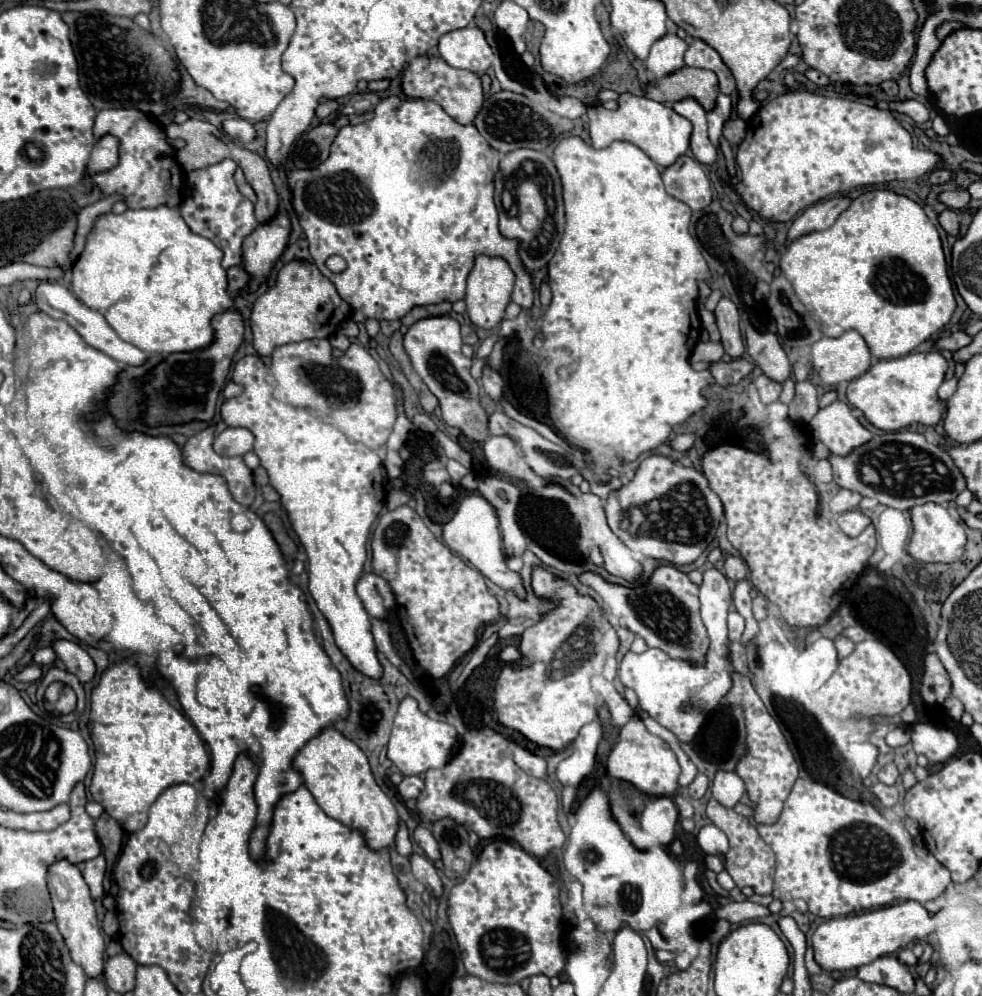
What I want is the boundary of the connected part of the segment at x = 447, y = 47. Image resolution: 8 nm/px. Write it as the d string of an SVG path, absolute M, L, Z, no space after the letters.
M478 27L456 29L440 37L438 55L454 69L484 75L492 63L492 49Z

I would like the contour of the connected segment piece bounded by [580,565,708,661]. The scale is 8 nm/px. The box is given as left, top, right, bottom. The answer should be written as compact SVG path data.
M662 565L652 573L648 583L638 583L632 587L612 585L594 573L584 573L580 583L592 587L602 597L610 613L618 619L618 623L644 637L648 647L658 647L670 657L680 657L684 661L704 661L708 635L704 623L700 621L698 585L694 585L686 573L672 565Z

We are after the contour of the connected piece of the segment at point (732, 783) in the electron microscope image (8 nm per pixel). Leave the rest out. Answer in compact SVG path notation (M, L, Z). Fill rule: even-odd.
M716 773L716 779L712 783L712 797L720 805L734 807L744 793L746 793L744 781L736 773Z

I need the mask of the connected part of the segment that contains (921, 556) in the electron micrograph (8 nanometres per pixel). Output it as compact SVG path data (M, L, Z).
M928 503L928 505L918 505L916 509L910 509L912 515L912 525L914 533L908 545L908 553L924 563L954 563L960 561L964 555L966 547L966 533L960 521L956 521L950 511L944 505Z

